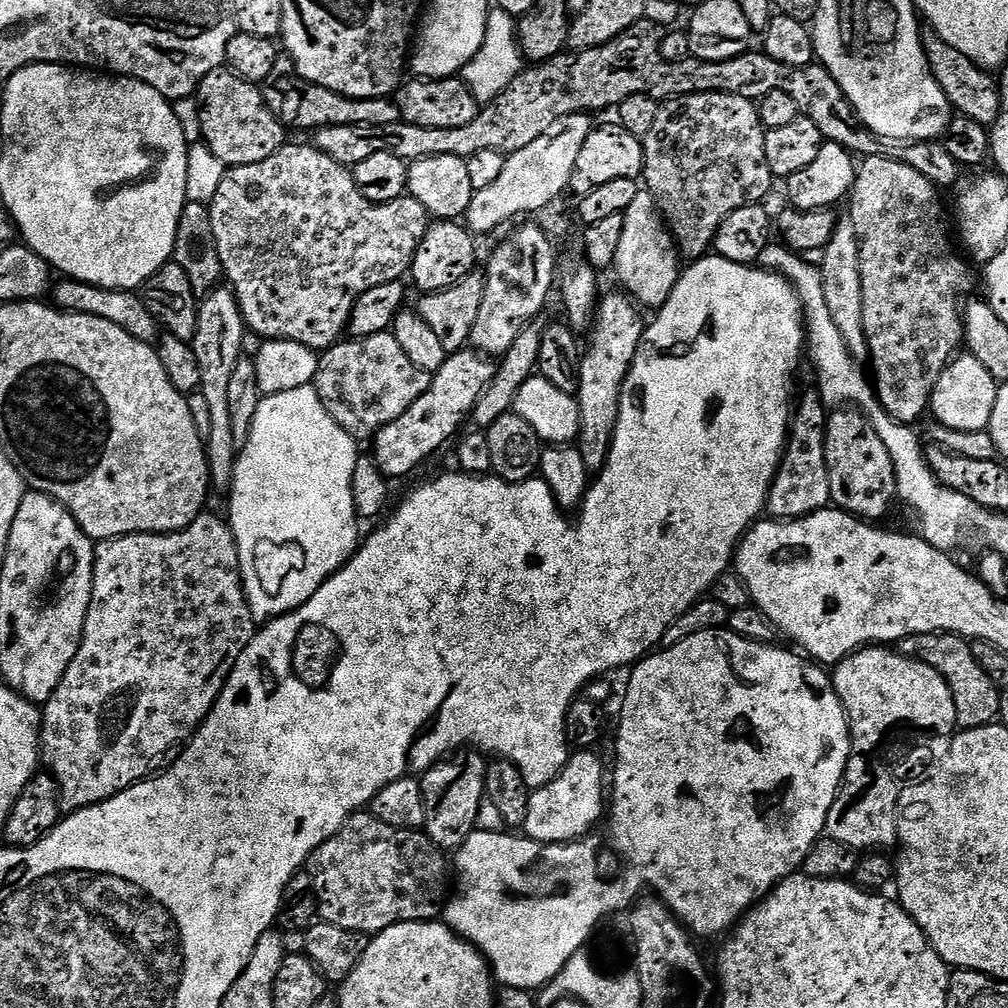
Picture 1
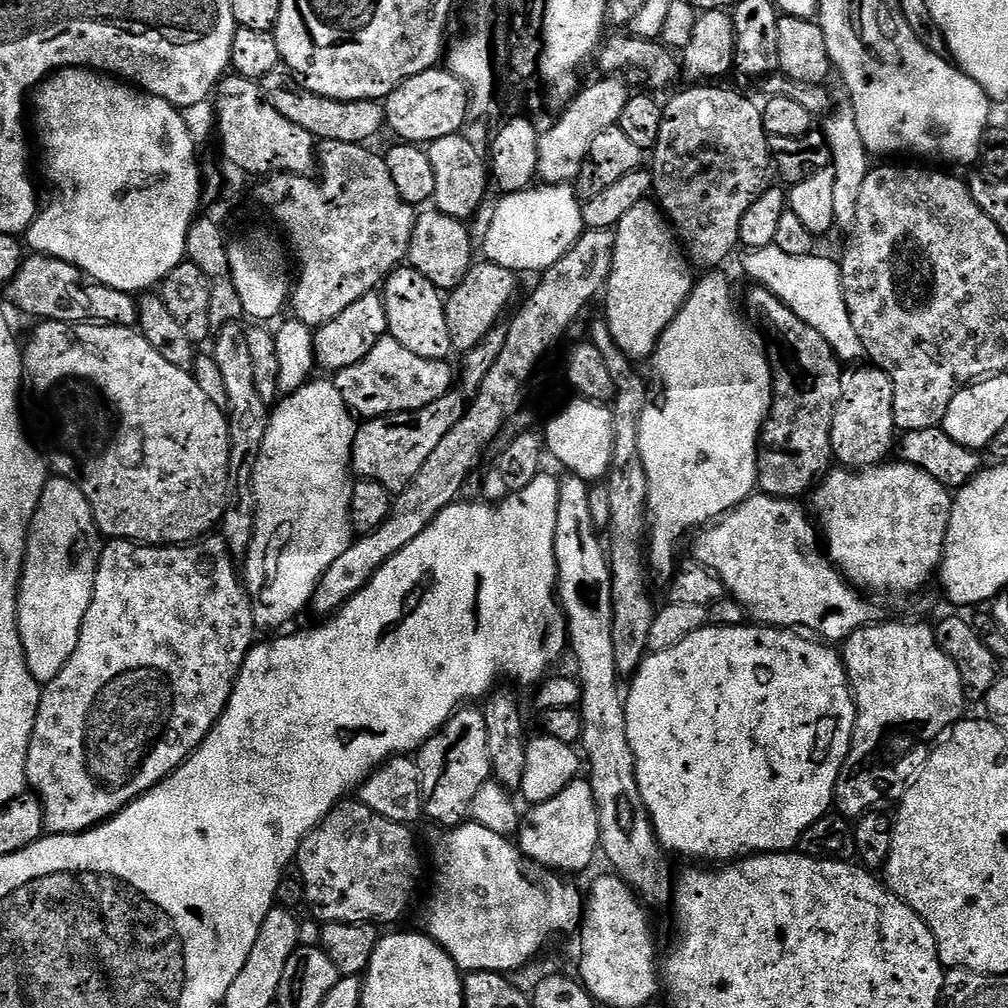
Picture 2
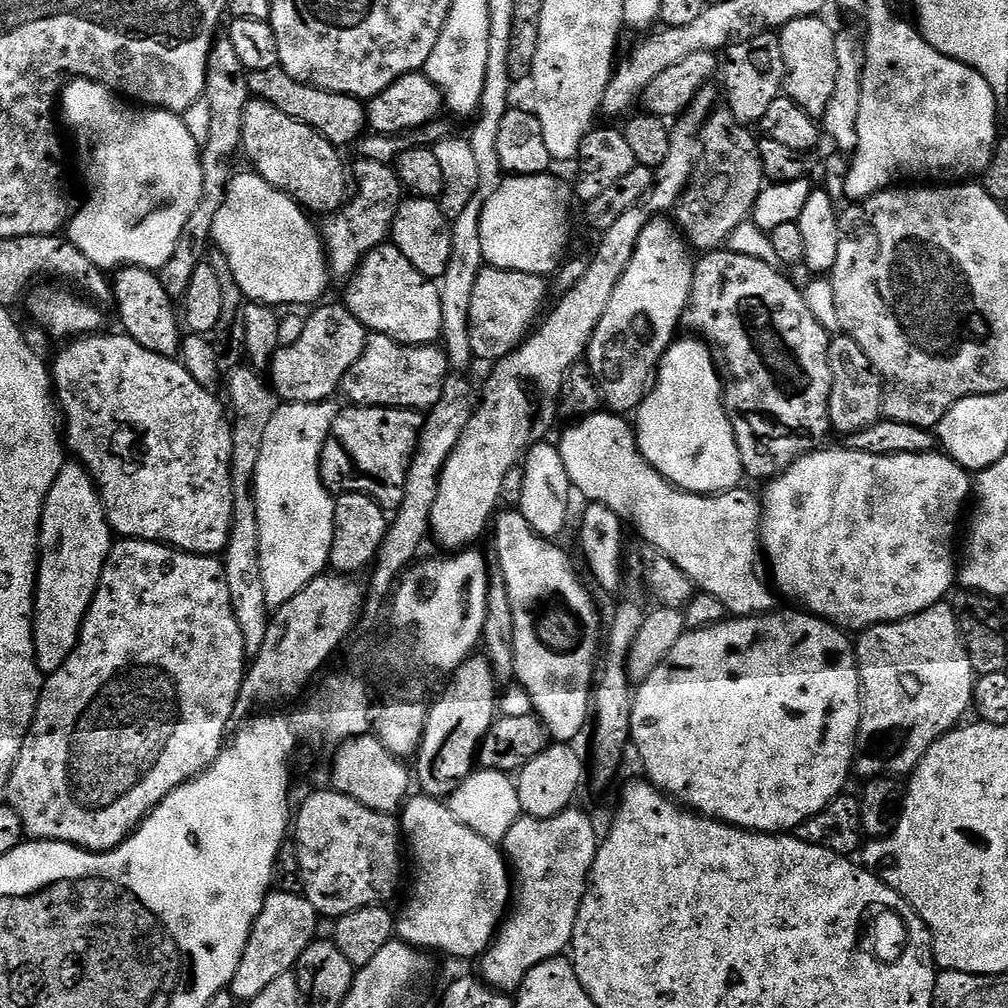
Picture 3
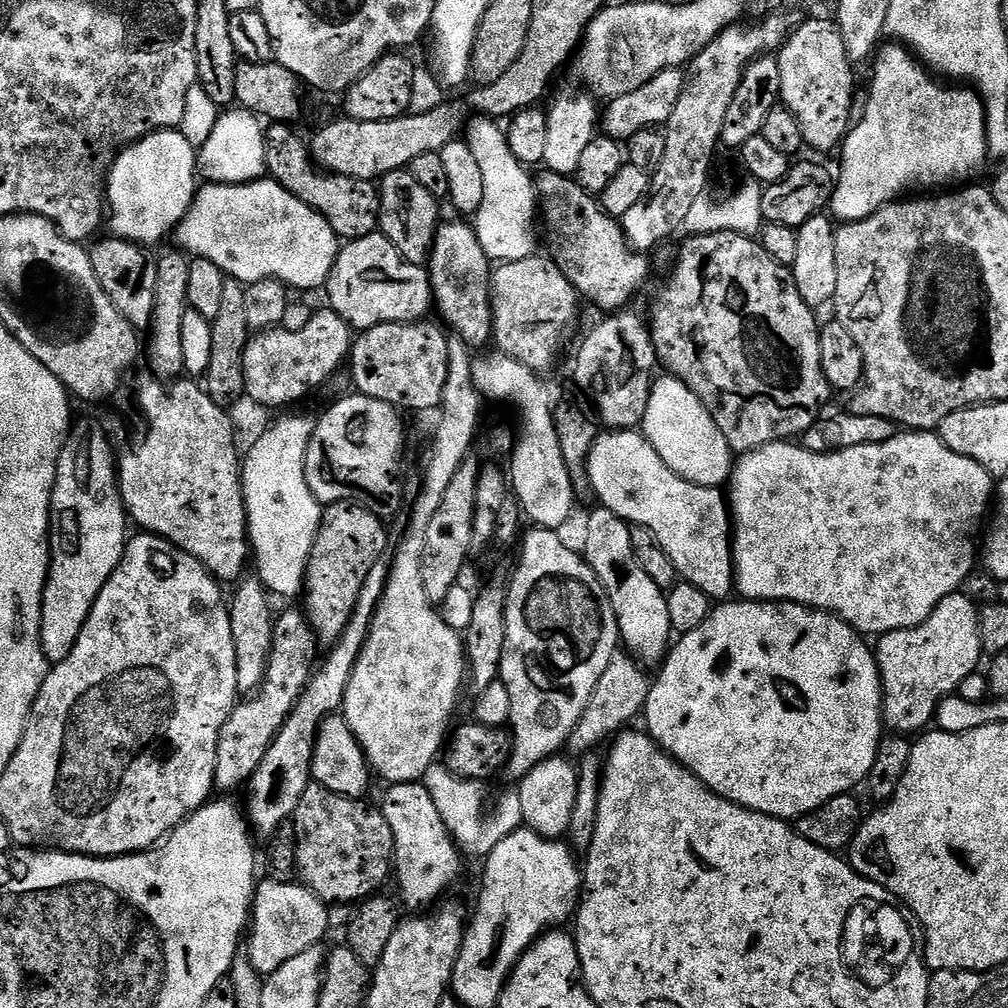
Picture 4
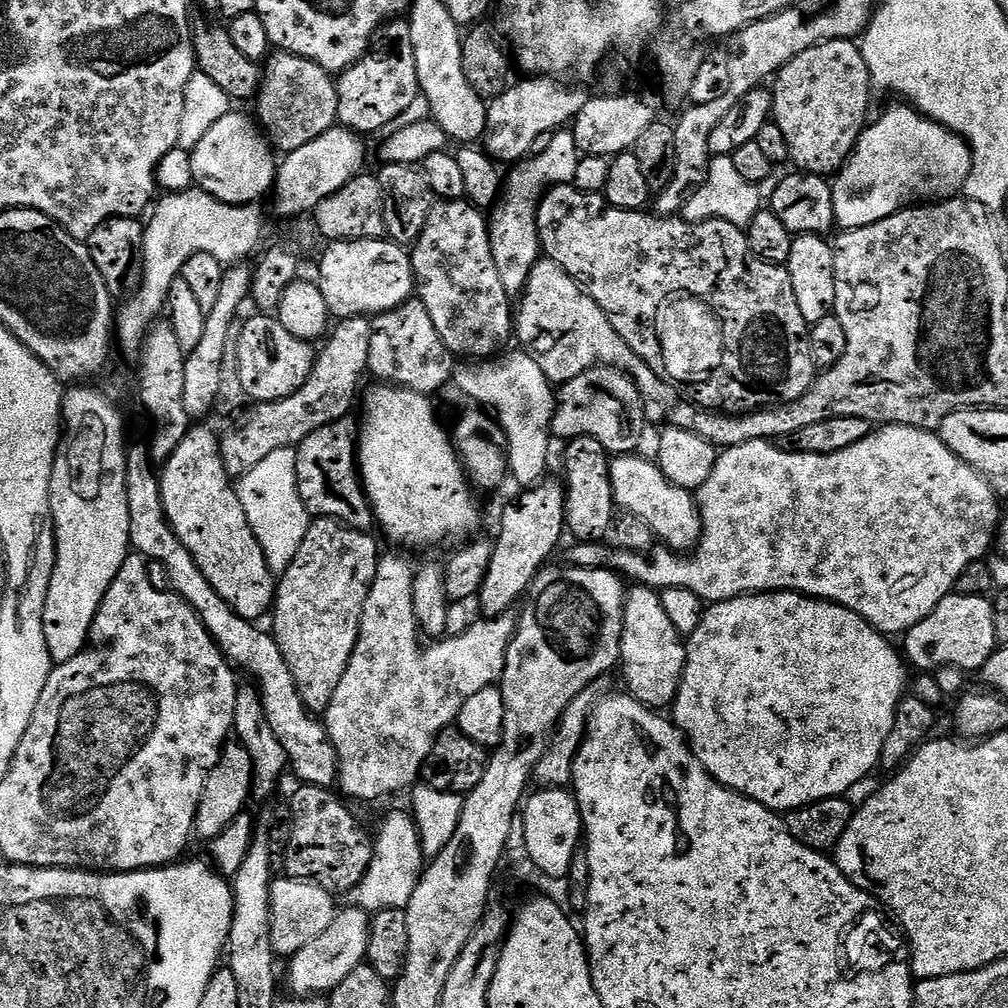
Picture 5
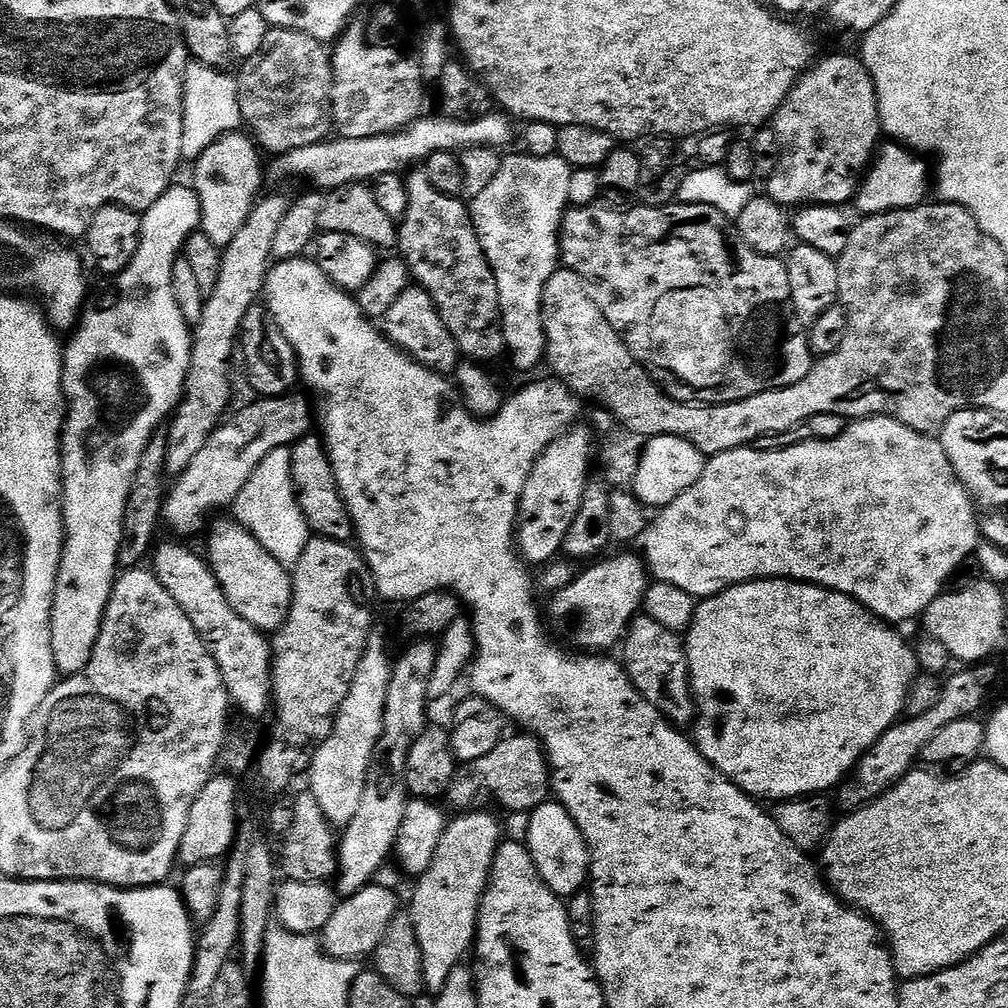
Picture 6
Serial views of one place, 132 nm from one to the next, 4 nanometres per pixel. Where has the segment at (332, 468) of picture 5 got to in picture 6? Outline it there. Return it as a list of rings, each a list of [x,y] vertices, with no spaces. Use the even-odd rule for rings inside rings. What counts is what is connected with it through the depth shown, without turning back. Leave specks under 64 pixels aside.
[[[309,434],[293,444],[291,449],[292,485],[296,487],[296,497],[309,529],[316,536],[324,536],[327,540],[352,544],[354,540],[352,519],[344,499],[340,497],[338,482],[334,478],[332,463],[328,461],[328,449],[324,447],[323,439],[319,435]]]

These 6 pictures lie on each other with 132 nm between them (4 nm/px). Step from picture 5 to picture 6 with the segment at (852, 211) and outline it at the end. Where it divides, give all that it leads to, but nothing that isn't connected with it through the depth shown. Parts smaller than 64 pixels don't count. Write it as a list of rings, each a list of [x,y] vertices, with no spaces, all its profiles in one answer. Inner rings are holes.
[[[888,142],[877,151],[866,175],[856,190],[854,205],[861,217],[877,216],[894,210],[916,208],[930,196],[930,168],[923,164],[917,153],[895,143]]]

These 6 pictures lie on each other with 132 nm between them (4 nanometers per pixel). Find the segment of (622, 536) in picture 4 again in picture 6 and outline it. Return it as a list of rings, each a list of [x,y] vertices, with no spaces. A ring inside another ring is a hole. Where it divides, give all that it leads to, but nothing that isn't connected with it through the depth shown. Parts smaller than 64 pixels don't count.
[[[637,615],[629,627],[622,644],[622,663],[632,684],[669,723],[679,728],[691,725],[697,715],[695,696],[689,678],[687,649],[683,639],[675,632],[654,622],[648,616]]]

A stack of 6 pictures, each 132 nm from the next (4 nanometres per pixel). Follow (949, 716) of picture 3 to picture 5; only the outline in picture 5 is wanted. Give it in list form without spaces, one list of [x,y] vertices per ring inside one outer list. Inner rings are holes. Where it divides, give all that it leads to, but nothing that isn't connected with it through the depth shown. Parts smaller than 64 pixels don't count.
[[[949,594],[942,598],[942,602],[938,602],[932,613],[918,622],[918,626],[903,633],[902,652],[907,663],[913,669],[921,668],[924,674],[935,673],[936,669],[945,666],[963,668],[968,674],[975,673],[998,647],[992,605],[988,596]]]

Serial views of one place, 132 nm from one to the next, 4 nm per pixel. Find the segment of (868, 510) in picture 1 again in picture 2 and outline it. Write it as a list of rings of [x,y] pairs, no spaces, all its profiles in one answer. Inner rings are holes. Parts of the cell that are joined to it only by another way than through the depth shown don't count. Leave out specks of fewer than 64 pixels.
[[[856,366],[853,372],[842,375],[842,394],[834,410],[830,442],[837,465],[849,470],[874,468],[893,455],[898,440],[898,429],[894,422],[894,386],[892,379],[881,368]]]

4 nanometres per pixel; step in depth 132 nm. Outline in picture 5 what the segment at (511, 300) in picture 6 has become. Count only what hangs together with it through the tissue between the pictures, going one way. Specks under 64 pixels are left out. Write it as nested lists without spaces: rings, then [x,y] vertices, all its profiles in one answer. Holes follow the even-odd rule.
[[[557,130],[552,133],[552,141],[547,150],[519,161],[509,176],[507,173],[499,201],[490,212],[488,233],[494,254],[494,266],[498,266],[498,278],[502,278],[502,286],[506,286],[509,297],[519,297],[530,278],[532,268],[542,259],[536,221],[536,209],[540,207],[540,200],[548,189],[555,188],[558,184],[572,184],[581,155],[572,131]]]

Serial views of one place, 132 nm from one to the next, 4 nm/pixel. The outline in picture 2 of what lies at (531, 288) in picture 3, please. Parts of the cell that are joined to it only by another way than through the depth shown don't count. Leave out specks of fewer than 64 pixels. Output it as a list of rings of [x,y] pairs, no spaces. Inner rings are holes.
[[[476,262],[457,288],[447,293],[444,305],[446,322],[450,326],[452,347],[457,353],[463,354],[478,346],[478,342],[482,342],[482,338],[486,338],[486,334],[490,334],[490,330],[501,323],[500,315],[508,307],[509,309],[513,307],[516,280],[518,280],[517,273],[506,270],[506,266]]]

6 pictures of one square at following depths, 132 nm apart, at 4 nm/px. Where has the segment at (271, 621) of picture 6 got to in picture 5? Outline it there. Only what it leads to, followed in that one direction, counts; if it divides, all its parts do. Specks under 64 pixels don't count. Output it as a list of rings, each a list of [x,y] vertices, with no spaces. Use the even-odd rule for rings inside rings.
[[[204,426],[189,427],[186,438],[178,442],[159,469],[164,513],[182,546],[186,546],[194,562],[198,562],[198,570],[206,574],[206,582],[210,582],[242,618],[260,622],[276,603],[278,580],[246,518],[246,510],[242,510],[237,485],[224,468],[217,433],[200,427]]]

